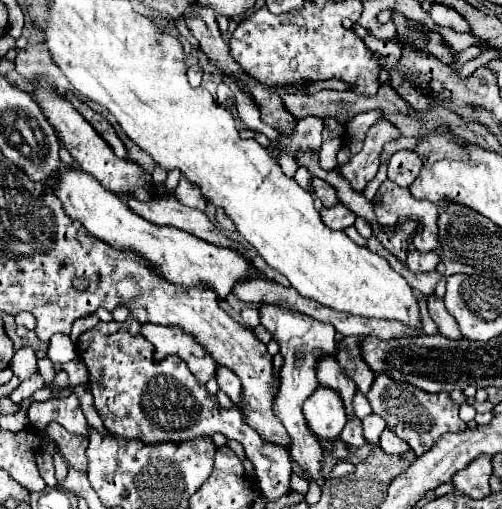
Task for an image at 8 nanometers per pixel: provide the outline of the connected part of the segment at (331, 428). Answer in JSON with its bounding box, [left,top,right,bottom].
[302,387,346,441]

